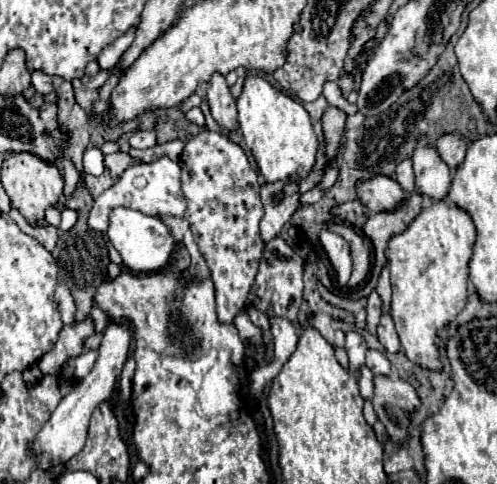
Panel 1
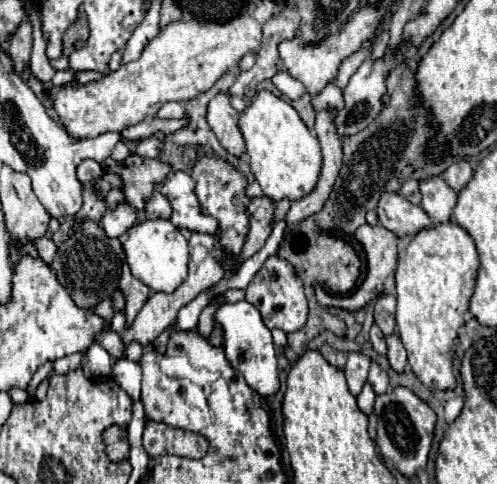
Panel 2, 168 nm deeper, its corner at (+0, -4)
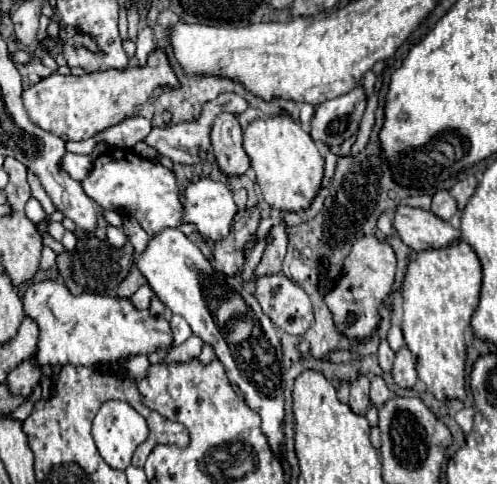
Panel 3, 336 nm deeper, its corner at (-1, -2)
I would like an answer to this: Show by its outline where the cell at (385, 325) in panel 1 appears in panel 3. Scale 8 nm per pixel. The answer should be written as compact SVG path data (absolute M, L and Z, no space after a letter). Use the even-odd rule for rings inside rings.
M401 347L395 353L395 363L393 363L391 375L399 387L413 387L415 385L415 379L417 379L415 357L411 355L411 351L407 347Z

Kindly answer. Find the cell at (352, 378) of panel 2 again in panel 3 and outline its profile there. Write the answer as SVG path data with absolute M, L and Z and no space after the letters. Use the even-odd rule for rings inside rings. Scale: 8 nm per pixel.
M359 373L355 383L351 383L351 395L349 395L349 407L353 409L353 413L365 415L367 407L369 407L369 377Z

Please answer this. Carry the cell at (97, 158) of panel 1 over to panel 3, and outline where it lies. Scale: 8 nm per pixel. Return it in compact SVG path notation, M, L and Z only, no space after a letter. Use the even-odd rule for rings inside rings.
M67 153L61 161L61 167L75 179L75 181L83 181L89 171L91 171L93 159L89 155L75 155L75 153Z

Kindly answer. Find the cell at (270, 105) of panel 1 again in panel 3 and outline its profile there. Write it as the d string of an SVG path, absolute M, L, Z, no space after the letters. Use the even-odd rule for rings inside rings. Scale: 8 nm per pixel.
M277 113L275 117L259 117L251 121L245 127L243 147L251 159L251 169L257 175L261 195L271 207L283 211L301 211L313 203L317 191L321 189L325 161L315 141L293 117L287 117L287 113Z

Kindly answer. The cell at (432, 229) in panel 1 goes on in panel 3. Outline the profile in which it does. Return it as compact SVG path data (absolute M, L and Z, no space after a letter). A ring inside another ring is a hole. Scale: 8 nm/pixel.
M459 239L449 247L419 251L403 279L403 335L417 357L419 379L437 399L465 399L465 327L479 303L481 263L473 247Z

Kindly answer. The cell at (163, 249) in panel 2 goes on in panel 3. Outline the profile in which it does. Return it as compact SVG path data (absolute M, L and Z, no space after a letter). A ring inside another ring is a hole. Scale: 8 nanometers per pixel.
M163 229L151 237L147 249L137 257L137 269L151 285L155 295L179 313L191 325L193 333L209 343L221 359L231 385L243 395L247 405L261 415L261 431L275 455L281 453L283 441L283 365L279 333L263 313L253 293L239 279L211 271L205 255L191 243L181 229ZM207 279L207 287L205 287Z

